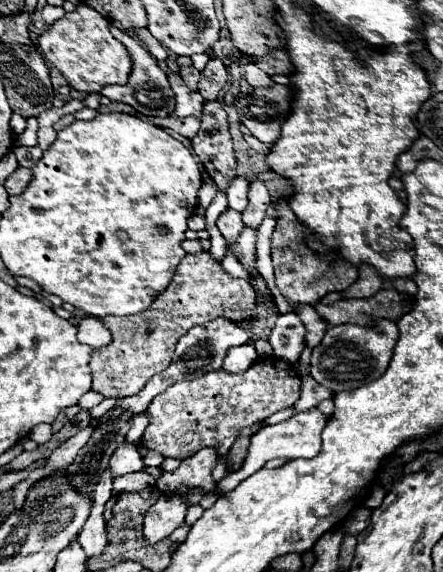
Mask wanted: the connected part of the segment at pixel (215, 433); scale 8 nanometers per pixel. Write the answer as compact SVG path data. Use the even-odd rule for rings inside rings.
M260 357L248 371L240 373L240 375L232 375L226 373L224 369L212 371L202 375L200 379L192 379L192 381L178 381L172 387L168 387L166 391L162 391L160 395L156 395L156 399L152 399L148 411L144 411L148 415L148 427L142 435L142 443L148 449L154 449L158 453L162 453L164 457L190 457L192 453L196 453L202 447L216 447L220 453L220 461L212 471L212 477L216 481L220 481L226 475L226 463L224 463L224 455L228 453L228 449L232 447L236 435L240 429L262 421L266 417L270 417L272 413L290 407L298 401L300 397L300 377L292 375L290 371L296 371L290 363L276 359L276 357Z

